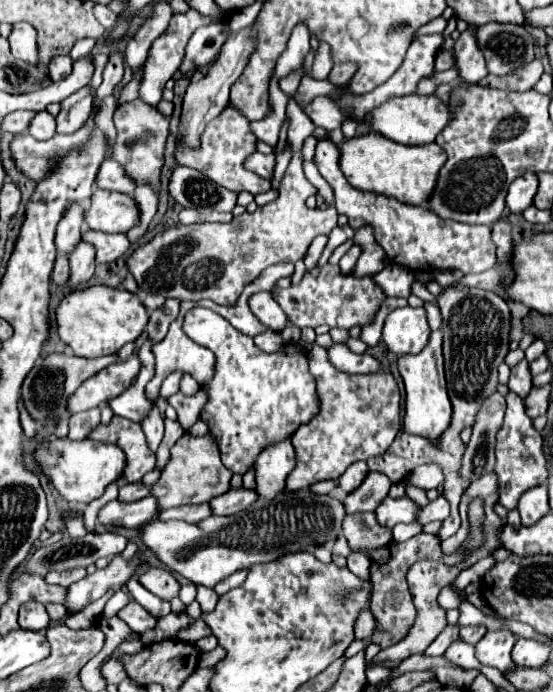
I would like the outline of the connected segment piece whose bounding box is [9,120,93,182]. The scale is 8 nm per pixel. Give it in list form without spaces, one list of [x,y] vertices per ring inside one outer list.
[[[89,120],[75,134],[61,134],[61,136],[57,134],[51,140],[35,140],[27,132],[21,132],[9,144],[13,162],[23,176],[27,176],[33,182],[39,182],[49,174],[51,164],[61,154],[65,154],[75,144],[83,144],[89,138],[91,128],[93,128],[93,120]]]

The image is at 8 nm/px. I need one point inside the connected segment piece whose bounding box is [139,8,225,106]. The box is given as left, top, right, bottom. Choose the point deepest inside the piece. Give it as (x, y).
(165, 56)

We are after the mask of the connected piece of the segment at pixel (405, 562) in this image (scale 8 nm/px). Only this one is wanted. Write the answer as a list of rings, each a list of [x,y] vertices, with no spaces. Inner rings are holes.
[[[421,532],[405,542],[391,540],[383,548],[375,548],[375,552],[367,554],[367,558],[371,562],[369,576],[373,584],[373,598],[369,610],[377,618],[377,630],[371,642],[379,644],[381,648],[389,648],[391,644],[397,644],[399,640],[403,640],[403,636],[407,636],[407,628],[411,628],[416,618],[416,609],[411,604],[411,594],[407,590],[407,580],[405,580],[407,568],[417,560],[439,560],[445,558],[445,554],[441,552],[441,540],[437,536],[423,536]]]

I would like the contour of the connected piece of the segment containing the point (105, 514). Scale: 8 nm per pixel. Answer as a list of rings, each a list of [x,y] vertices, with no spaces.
[[[147,496],[147,498],[131,502],[131,504],[113,500],[105,508],[101,508],[99,522],[105,526],[135,528],[135,526],[149,522],[157,514],[159,514],[159,504],[157,504],[155,496]]]

